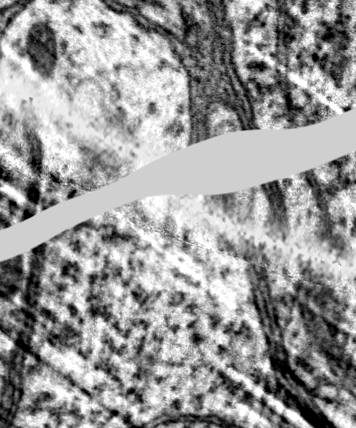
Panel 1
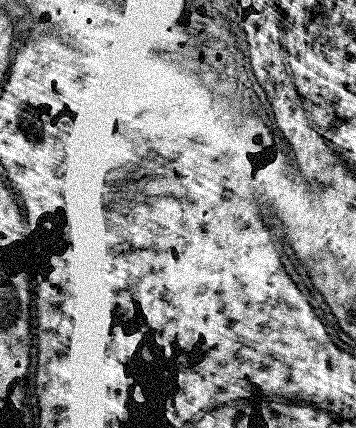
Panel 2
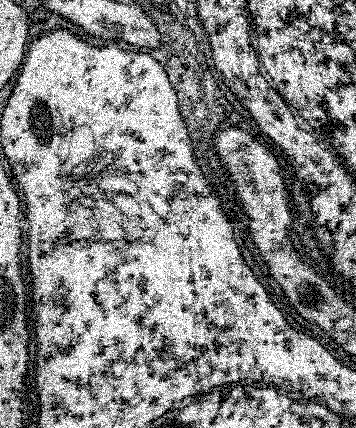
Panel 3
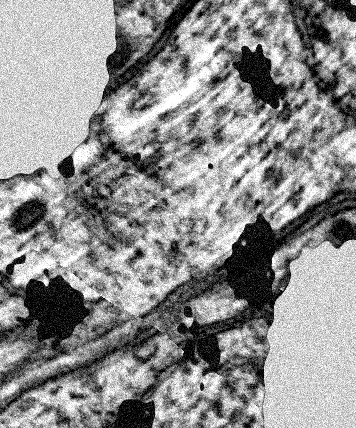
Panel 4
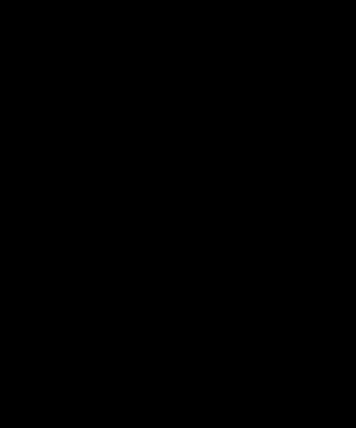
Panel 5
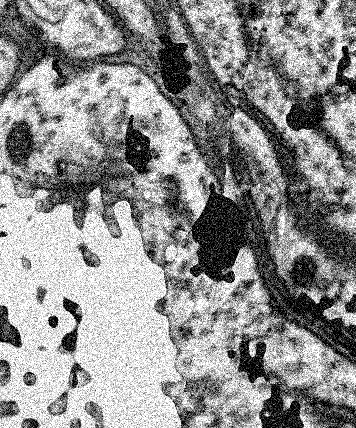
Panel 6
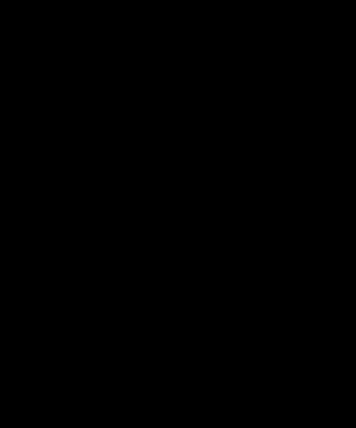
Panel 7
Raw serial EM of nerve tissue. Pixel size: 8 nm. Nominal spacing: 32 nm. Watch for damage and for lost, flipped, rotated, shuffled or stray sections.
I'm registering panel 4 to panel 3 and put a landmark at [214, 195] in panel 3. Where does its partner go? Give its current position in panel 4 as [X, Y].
[202, 271]

